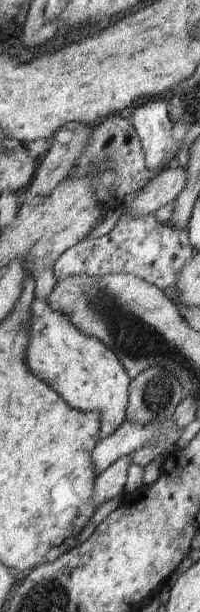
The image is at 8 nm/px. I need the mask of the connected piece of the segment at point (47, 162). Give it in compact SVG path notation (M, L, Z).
M90 125L75 133L66 144L57 140L51 143L46 155L36 164L30 181L28 196L47 196L65 177L84 148L89 144Z

